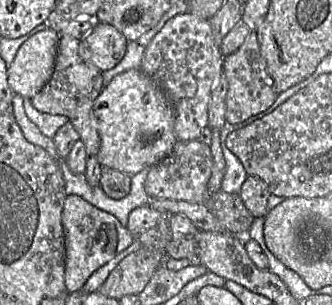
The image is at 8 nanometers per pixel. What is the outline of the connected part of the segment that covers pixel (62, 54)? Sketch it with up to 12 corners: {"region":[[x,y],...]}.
{"region":[[60,35],[53,74],[31,101],[64,115],[86,148],[85,178],[97,187],[101,139],[93,105],[103,72]]}

